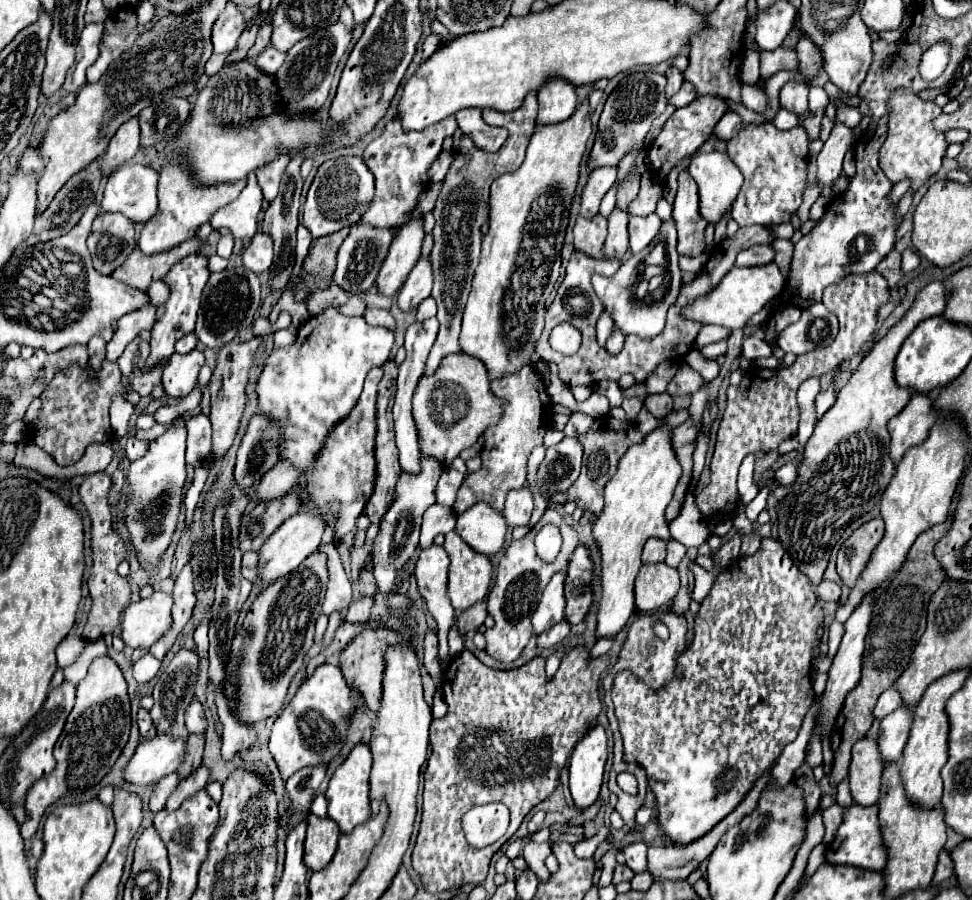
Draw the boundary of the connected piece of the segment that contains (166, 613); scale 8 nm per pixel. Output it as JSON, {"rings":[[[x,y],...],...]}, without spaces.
{"rings":[[[154,592],[146,600],[132,602],[122,614],[122,640],[130,648],[148,650],[164,630],[168,630],[172,612],[172,596]]]}

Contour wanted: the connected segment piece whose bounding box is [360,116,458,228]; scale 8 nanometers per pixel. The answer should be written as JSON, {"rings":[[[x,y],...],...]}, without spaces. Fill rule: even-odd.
{"rings":[[[394,116],[386,124],[384,132],[366,146],[364,156],[362,156],[364,164],[368,166],[368,170],[376,178],[376,194],[374,194],[372,204],[360,222],[370,224],[370,226],[380,226],[380,228],[382,226],[400,226],[400,224],[408,222],[410,212],[416,208],[418,196],[426,190],[426,186],[430,182],[428,168],[436,160],[436,156],[440,154],[442,140],[446,136],[452,136],[456,128],[458,128],[456,118],[448,116],[442,122],[428,126],[426,130],[406,132],[400,126],[400,118]]]}

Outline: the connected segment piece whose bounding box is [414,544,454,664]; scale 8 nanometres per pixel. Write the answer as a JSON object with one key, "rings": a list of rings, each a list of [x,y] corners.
{"rings":[[[432,544],[430,548],[420,552],[418,564],[416,564],[416,580],[418,580],[418,592],[426,602],[428,612],[438,622],[438,652],[440,652],[440,664],[450,658],[448,650],[448,630],[454,622],[454,608],[448,600],[446,586],[448,586],[448,554],[442,546]]]}

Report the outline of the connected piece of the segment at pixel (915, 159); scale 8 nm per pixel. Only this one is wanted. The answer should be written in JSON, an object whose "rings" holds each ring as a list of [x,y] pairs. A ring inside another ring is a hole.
{"rings":[[[896,90],[892,96],[892,112],[888,122],[888,138],[880,150],[880,168],[888,176],[892,184],[900,180],[910,180],[910,190],[916,192],[924,186],[942,166],[944,150],[948,142],[944,140],[944,132],[936,130],[932,122],[942,114],[942,108],[934,102],[924,102],[918,94],[908,90]]]}

